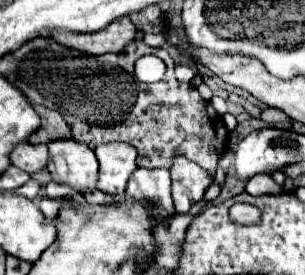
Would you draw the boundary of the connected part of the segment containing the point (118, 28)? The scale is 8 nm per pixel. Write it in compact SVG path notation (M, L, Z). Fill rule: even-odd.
M120 17L112 21L108 27L96 33L70 33L70 31L54 31L52 37L72 49L84 51L88 55L104 55L104 53L120 53L128 43L136 41L136 27L128 17Z

